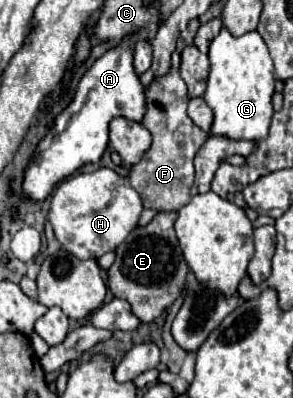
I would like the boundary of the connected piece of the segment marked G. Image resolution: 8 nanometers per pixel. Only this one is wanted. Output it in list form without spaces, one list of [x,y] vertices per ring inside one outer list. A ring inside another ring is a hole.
[[[226,29],[210,43],[210,77],[204,101],[214,111],[212,135],[228,137],[234,141],[268,137],[268,125],[272,119],[272,93],[274,93],[274,65],[268,55],[268,47],[262,37],[252,31],[242,37],[232,37]]]

